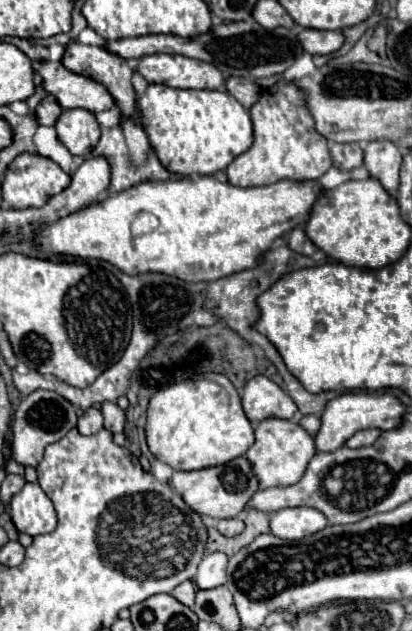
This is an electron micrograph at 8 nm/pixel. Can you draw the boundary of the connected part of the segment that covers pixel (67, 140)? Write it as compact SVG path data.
M82 108L64 110L54 128L58 132L58 140L74 156L90 156L100 140L100 126L96 116Z

